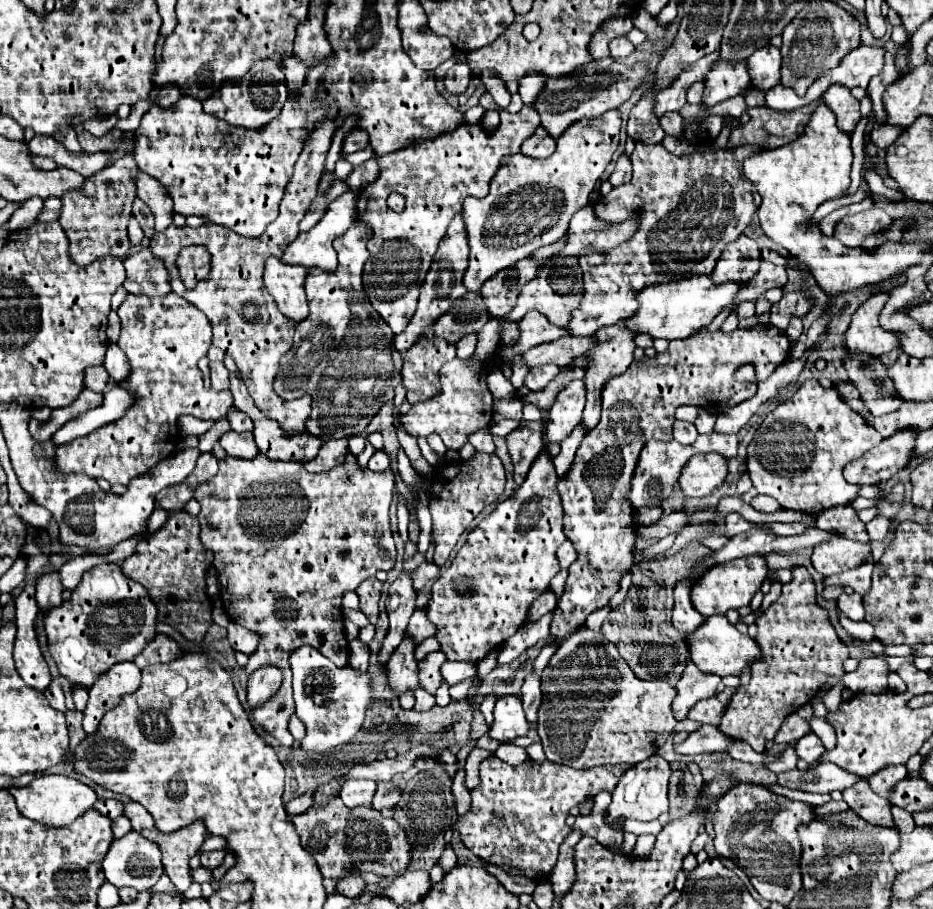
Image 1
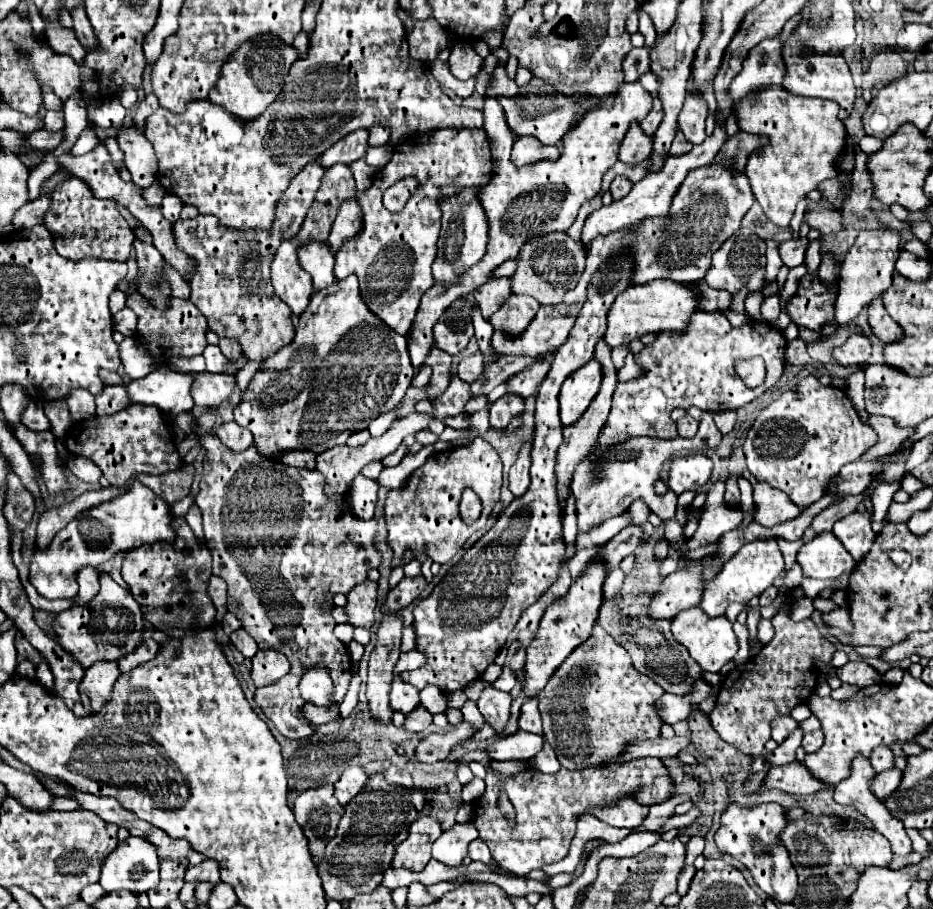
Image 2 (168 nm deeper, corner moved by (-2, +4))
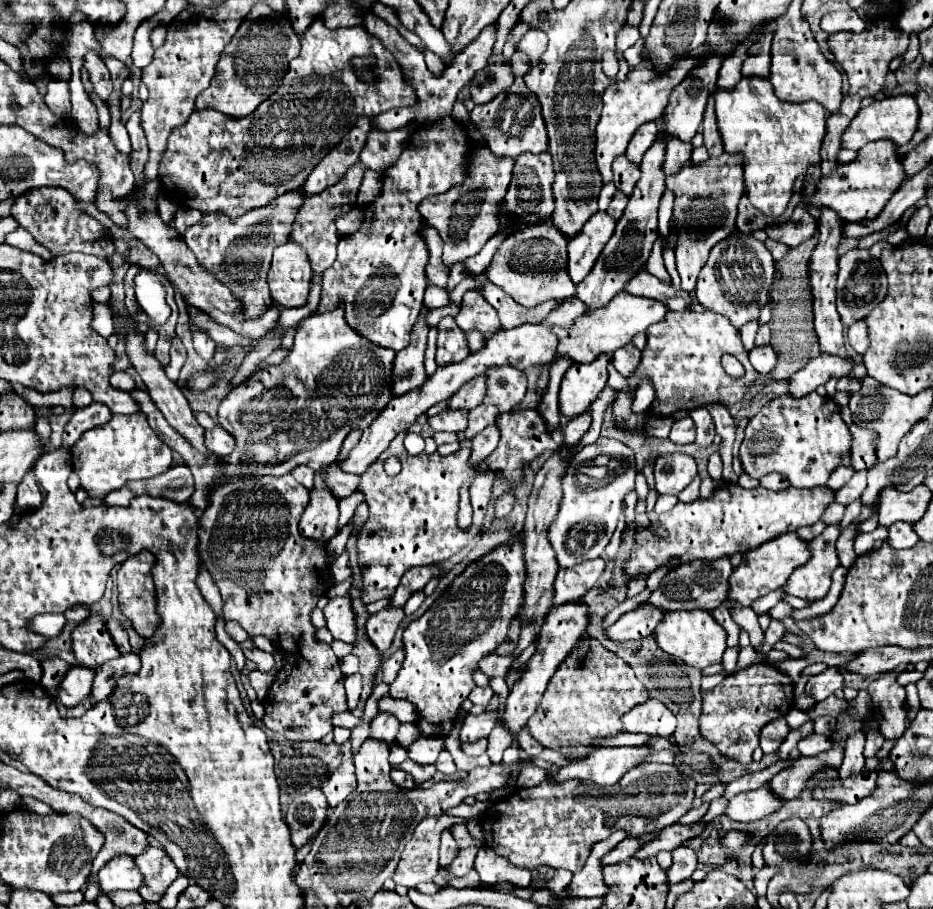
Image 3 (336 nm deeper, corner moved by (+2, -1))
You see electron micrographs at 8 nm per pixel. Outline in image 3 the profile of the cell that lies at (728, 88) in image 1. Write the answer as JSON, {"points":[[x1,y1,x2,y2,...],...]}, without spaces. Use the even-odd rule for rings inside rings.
{"points":[[671,138,665,148,665,162,663,162,665,176,677,174,683,168,683,164,691,158,691,150,693,150,691,144,683,144,681,140]]}

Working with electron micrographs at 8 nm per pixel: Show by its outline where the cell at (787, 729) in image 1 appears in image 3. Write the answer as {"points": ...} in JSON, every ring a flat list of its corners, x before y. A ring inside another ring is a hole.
{"points":[[779,718,779,720,775,720,775,722,769,722,769,724,763,726,763,730,761,730,761,750,763,750,765,754,777,752,787,734,789,734,789,726,787,726,785,718]]}

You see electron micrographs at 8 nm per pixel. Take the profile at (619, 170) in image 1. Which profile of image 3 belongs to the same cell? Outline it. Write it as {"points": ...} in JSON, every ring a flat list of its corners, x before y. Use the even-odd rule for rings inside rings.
{"points":[[615,194,613,200,611,200,611,204,609,204,609,208,607,208,607,214,611,214,613,220,619,220,621,214,623,214,623,210,625,210,625,206,627,206,627,196]]}

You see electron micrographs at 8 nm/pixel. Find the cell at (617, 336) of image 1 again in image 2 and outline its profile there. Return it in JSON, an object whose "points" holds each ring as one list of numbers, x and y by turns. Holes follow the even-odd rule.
{"points":[[599,339,597,345,595,345,595,355,593,359,597,363,601,363,601,369,603,369,603,381,601,381,601,389,599,393,595,395,595,399,591,401,589,409,581,415,581,419,569,427,563,427,563,443,559,447,559,461,557,461,557,467,555,467,555,473,557,473,557,491,559,491,559,501,561,501,561,507,565,505,565,499,567,499,567,485,571,483,571,473,577,469,577,465,591,453,591,449,595,447,595,441,597,441,597,435,599,435,599,429,603,427,603,421,607,421,607,413,611,409,611,395,615,391,615,385,617,385,617,369,611,361,611,347,607,347,605,339]]}

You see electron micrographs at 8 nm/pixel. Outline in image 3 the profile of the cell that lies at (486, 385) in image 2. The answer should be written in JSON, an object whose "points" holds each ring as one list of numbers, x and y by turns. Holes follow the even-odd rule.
{"points":[[483,376,471,378,471,382,465,382,447,400,447,408,451,408,451,410,471,410,483,400,483,392,485,392,485,378]]}

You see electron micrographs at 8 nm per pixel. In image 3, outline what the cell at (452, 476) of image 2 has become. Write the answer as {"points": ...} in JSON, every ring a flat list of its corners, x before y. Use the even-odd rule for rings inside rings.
{"points":[[399,434,375,466,363,474,363,482,359,484,359,492,363,492,365,504,369,506,369,518,363,522,357,536,357,554,363,574,361,598,365,604,393,596,401,576,409,568,445,562,467,546,469,540,477,538,490,502,495,474,491,470,481,471,480,465,471,466,471,450,467,446,461,446,459,452,449,456,441,456,439,452,409,456,401,440,403,434],[389,454,397,454,403,462,401,474,393,478,383,470,383,462],[471,479,472,522,463,530,455,518,459,510,459,488,465,480]]}

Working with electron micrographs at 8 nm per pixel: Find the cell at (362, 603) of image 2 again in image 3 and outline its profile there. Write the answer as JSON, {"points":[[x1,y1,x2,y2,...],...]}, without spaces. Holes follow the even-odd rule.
{"points":[[349,596,331,598,329,604,323,608,323,614,325,614,327,630,335,640,341,640,341,642,355,640,357,626,355,626,355,614,353,614]]}

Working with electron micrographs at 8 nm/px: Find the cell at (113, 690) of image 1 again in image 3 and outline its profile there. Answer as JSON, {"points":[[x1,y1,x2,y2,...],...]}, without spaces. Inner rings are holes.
{"points":[[71,666,59,684,57,698,65,706,75,706,91,694,91,682,95,672,85,666]]}

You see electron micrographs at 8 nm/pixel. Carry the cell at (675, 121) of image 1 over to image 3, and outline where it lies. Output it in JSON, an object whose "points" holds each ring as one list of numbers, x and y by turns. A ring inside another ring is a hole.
{"points":[[723,152,719,158,709,158,703,164,683,166,683,170,667,178,667,190,679,196,715,196,715,194,743,194,743,156]]}

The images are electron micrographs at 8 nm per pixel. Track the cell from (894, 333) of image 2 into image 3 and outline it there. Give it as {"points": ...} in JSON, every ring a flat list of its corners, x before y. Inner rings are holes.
{"points":[[863,320,855,322,847,330,847,340,857,354,865,354,865,350,867,350,867,330,863,330]]}

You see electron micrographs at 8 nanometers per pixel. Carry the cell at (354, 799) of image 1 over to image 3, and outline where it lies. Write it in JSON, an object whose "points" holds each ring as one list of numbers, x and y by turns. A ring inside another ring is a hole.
{"points":[[343,760,341,766,329,774,321,784,323,794,327,796,329,806,337,806,355,790,355,766,353,760]]}

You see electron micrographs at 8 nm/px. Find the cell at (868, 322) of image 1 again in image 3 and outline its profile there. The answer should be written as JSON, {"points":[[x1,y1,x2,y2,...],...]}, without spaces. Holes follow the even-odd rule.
{"points":[[821,354,803,366,795,376,789,378,789,396,803,398,809,392,817,390,817,386,825,384,829,378,843,378,851,370,851,362,845,358,835,358,829,354]]}

